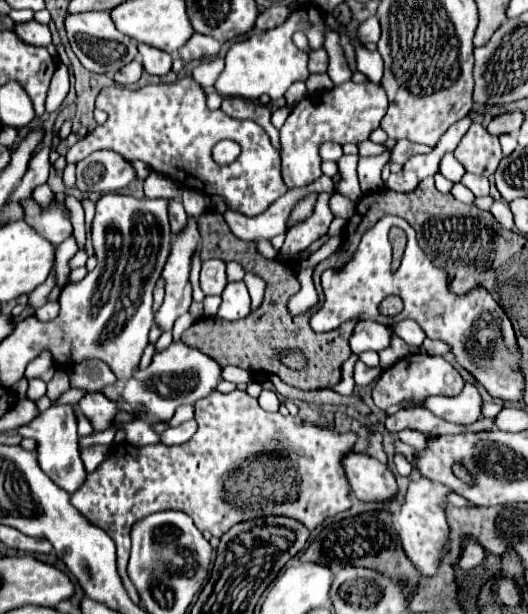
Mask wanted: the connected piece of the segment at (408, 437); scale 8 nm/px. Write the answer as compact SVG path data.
M405 429L398 433L398 437L403 443L412 446L416 450L424 449L424 447L426 447L427 438L417 431Z

